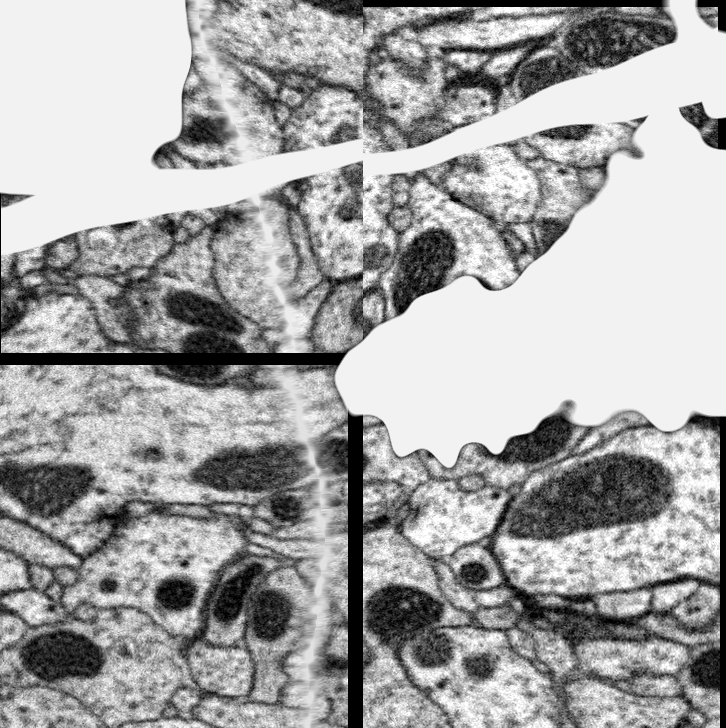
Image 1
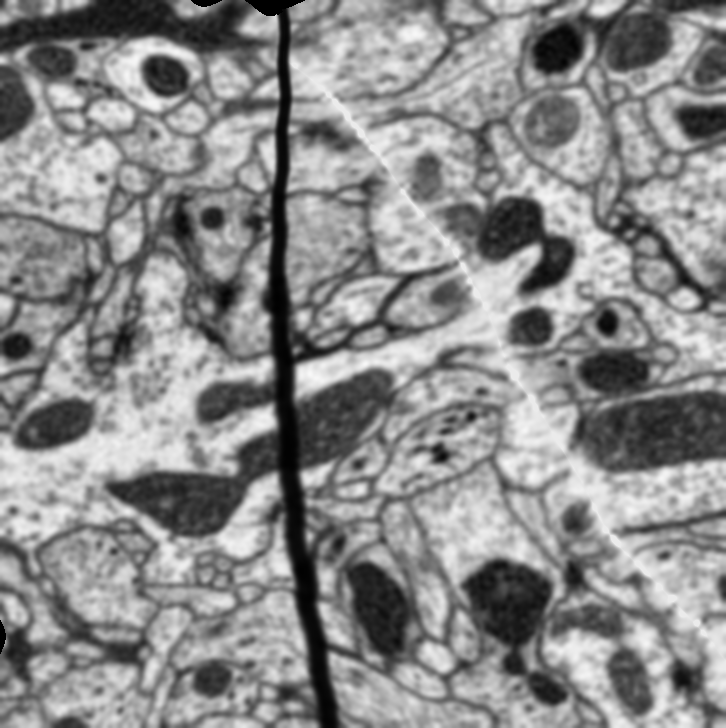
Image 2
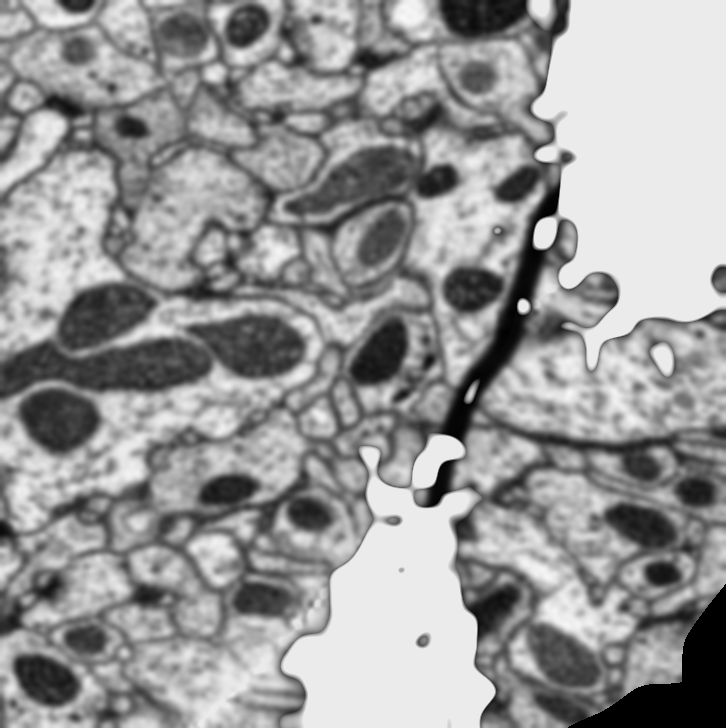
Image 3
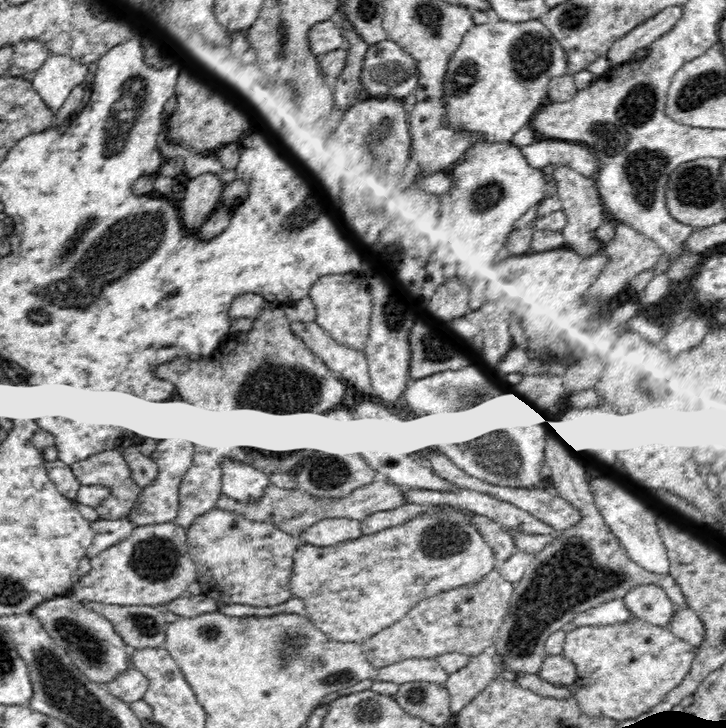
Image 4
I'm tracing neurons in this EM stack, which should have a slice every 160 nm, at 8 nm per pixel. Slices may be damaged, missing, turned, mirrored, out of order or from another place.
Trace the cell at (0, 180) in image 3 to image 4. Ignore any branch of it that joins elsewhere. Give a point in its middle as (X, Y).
(56, 79)

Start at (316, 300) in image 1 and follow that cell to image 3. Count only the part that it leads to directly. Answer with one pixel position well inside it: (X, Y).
(265, 253)

